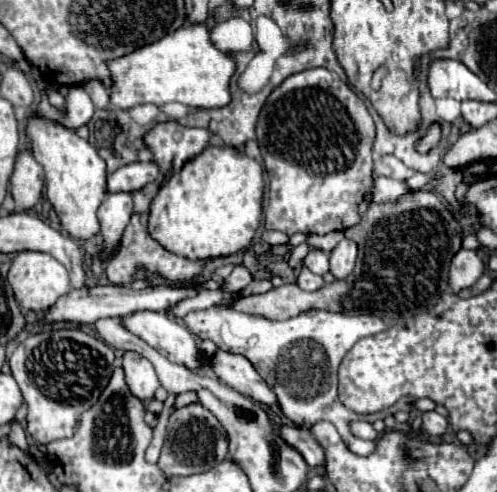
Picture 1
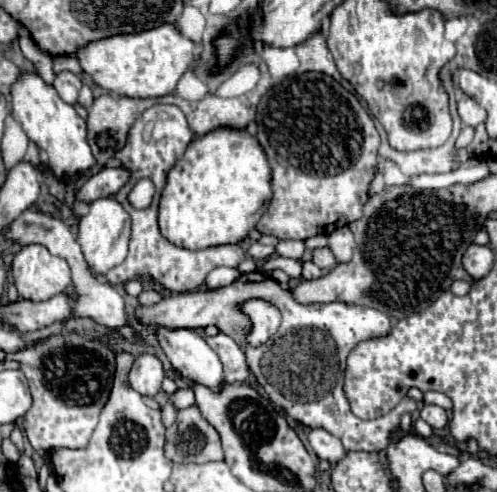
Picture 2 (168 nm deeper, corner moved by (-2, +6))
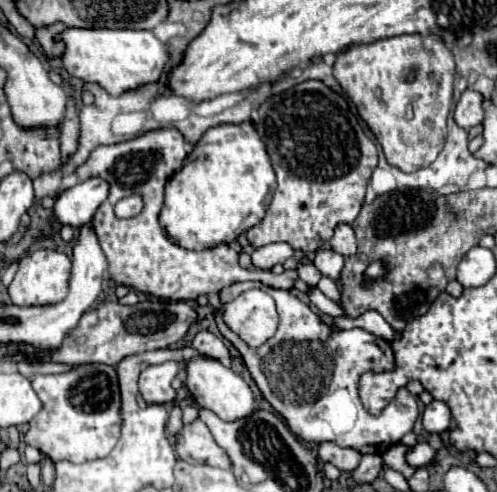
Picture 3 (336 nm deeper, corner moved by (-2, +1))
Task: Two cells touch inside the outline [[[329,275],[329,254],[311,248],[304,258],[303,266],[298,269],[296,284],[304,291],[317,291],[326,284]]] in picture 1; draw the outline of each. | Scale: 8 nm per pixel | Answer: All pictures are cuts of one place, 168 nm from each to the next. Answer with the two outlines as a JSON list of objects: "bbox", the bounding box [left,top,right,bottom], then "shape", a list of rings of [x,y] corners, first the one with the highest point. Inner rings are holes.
[{"bbox":[303,248,329,277],"shape":[[[311,248],[303,262],[303,267],[307,267],[312,273],[326,277],[329,275],[329,254],[320,249]]]},{"bbox":[296,266,326,291],"shape":[[[301,266],[300,269],[298,269],[297,273],[297,280],[296,284],[298,284],[298,287],[304,291],[317,291],[322,287],[324,284],[326,284],[326,277],[323,277],[321,275],[316,275],[316,273],[312,273],[312,271],[309,271],[307,267]]]}]

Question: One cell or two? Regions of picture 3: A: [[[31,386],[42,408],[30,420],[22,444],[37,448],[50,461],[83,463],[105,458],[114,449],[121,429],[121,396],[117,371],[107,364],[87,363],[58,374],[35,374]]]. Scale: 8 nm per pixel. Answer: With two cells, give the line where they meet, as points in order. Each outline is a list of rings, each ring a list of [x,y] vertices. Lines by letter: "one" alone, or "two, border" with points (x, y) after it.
A: one

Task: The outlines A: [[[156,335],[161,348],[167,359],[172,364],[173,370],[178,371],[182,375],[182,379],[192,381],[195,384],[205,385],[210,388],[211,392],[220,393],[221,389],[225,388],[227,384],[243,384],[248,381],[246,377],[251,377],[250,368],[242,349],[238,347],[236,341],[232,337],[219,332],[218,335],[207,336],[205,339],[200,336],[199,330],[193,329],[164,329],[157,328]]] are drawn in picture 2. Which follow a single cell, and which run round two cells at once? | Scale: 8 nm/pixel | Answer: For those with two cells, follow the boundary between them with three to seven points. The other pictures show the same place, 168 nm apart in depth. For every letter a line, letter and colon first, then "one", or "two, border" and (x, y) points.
A: two, border (205, 339), (205, 343), (219, 358), (225, 379), (229, 383)

